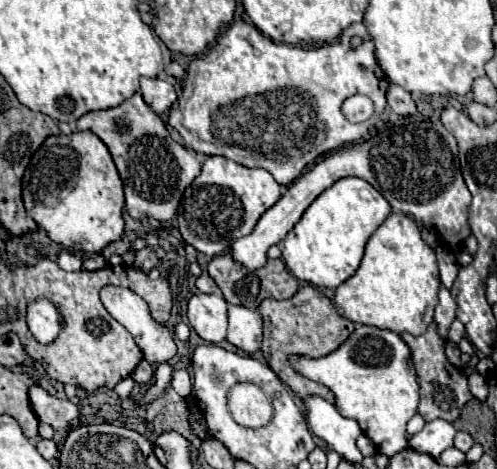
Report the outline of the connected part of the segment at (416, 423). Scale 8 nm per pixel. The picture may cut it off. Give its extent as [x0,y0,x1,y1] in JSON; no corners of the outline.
[407,414,425,440]

